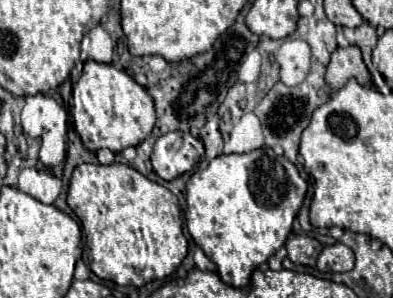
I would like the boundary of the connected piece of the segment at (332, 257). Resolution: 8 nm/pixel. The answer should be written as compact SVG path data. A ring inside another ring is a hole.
M337 242L333 246L325 246L317 258L317 268L321 272L349 272L353 270L355 256L345 244Z

